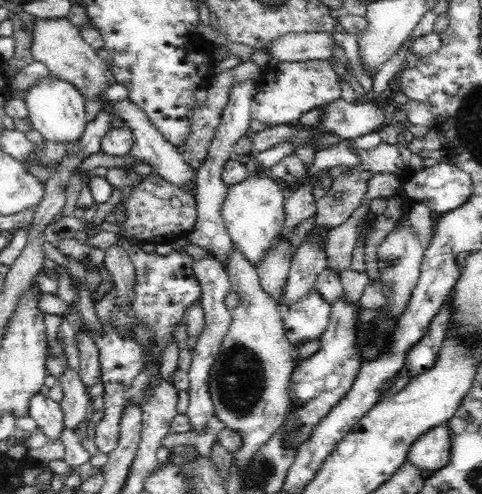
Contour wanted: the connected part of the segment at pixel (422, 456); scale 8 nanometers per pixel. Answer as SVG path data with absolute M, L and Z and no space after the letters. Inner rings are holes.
M447 422L432 428L415 440L407 452L407 461L420 470L437 471L448 464L451 455L451 429Z

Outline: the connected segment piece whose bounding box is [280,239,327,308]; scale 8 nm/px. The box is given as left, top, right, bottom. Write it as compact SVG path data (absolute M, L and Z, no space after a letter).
M303 240L293 252L288 281L280 304L289 308L294 301L315 288L318 274L327 267L326 259L326 251L320 247L318 241Z

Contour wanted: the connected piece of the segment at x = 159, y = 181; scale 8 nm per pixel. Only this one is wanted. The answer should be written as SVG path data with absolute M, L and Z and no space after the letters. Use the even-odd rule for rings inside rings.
M156 173L143 175L133 186L130 196L123 200L125 219L121 228L139 242L171 244L194 228L198 211L195 194L164 180Z

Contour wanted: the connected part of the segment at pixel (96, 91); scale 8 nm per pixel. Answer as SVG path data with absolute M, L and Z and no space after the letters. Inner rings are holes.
M36 18L32 30L32 57L35 62L42 62L52 76L74 84L75 88L84 95L84 100L100 96L109 88L107 63L97 56L96 49L91 48L85 41L80 30L73 26L68 18Z

